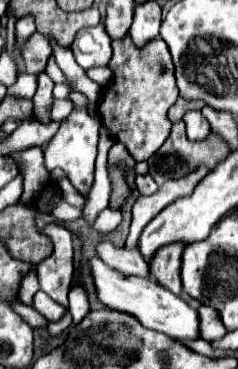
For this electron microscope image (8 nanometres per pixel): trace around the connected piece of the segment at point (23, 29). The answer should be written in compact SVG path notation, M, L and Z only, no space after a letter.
M32 17L18 19L18 23L16 23L16 35L22 35L22 39L24 39L26 35L32 35L34 31L36 31L36 25L34 25Z

